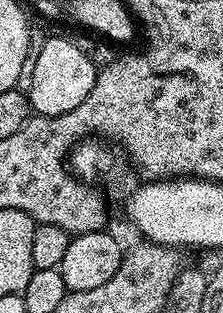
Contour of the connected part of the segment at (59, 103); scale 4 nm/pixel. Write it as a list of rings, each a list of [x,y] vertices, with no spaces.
[[[49,37],[38,61],[34,63],[34,80],[30,80],[27,92],[31,109],[46,118],[69,114],[78,108],[78,104],[82,104],[82,100],[86,100],[86,96],[90,96],[90,88],[94,88],[97,73],[97,63],[88,59],[87,52],[78,43],[68,38]]]

